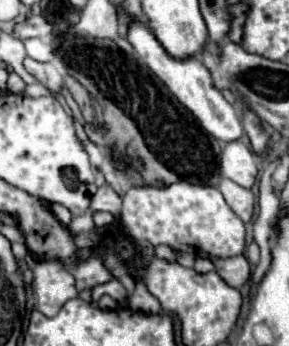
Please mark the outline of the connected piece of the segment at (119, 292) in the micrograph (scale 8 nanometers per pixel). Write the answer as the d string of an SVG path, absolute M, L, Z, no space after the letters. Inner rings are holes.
M110 280L110 282L106 282L106 284L100 284L100 286L96 286L96 288L92 290L92 298L94 298L94 302L98 302L102 294L108 294L108 296L112 296L114 300L124 300L124 298L128 296L126 288L124 288L124 286L122 286L118 280Z

